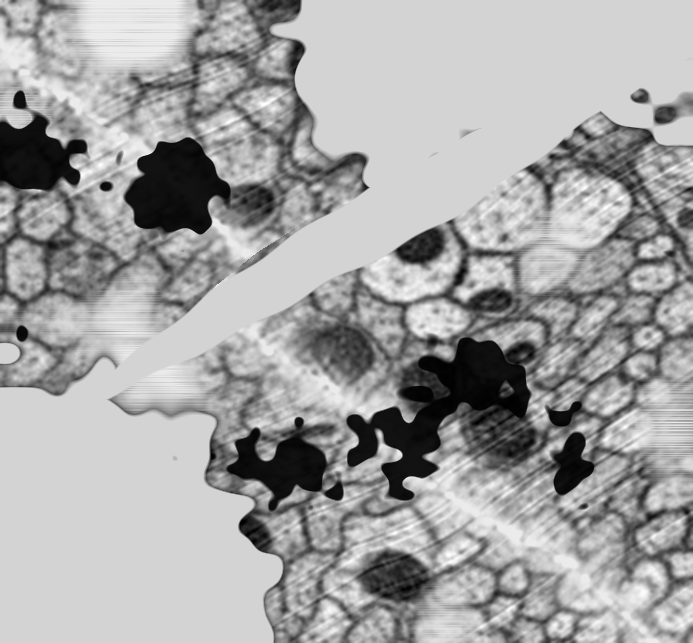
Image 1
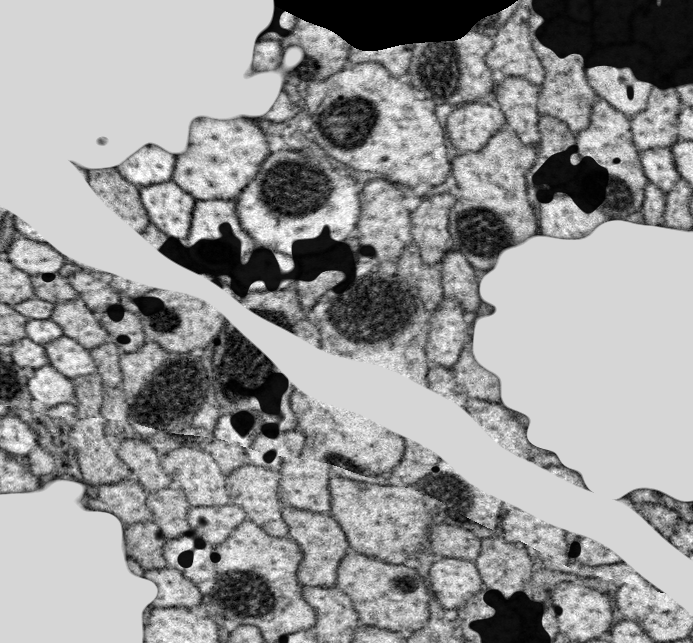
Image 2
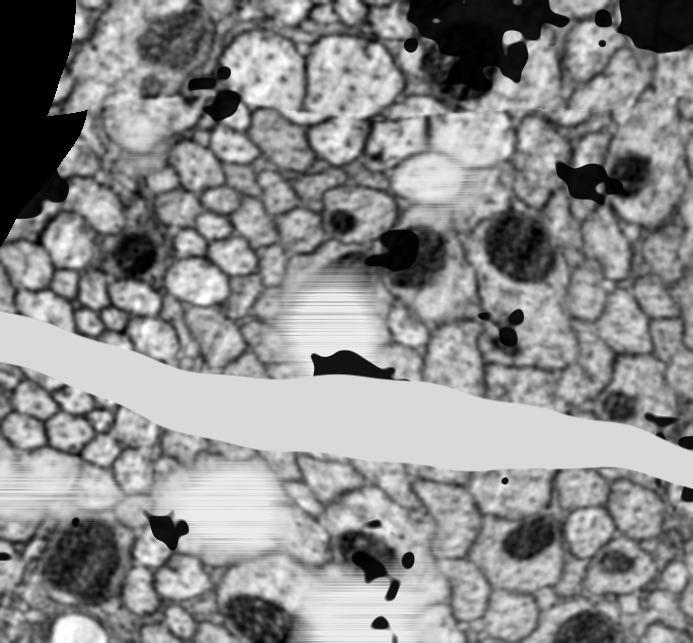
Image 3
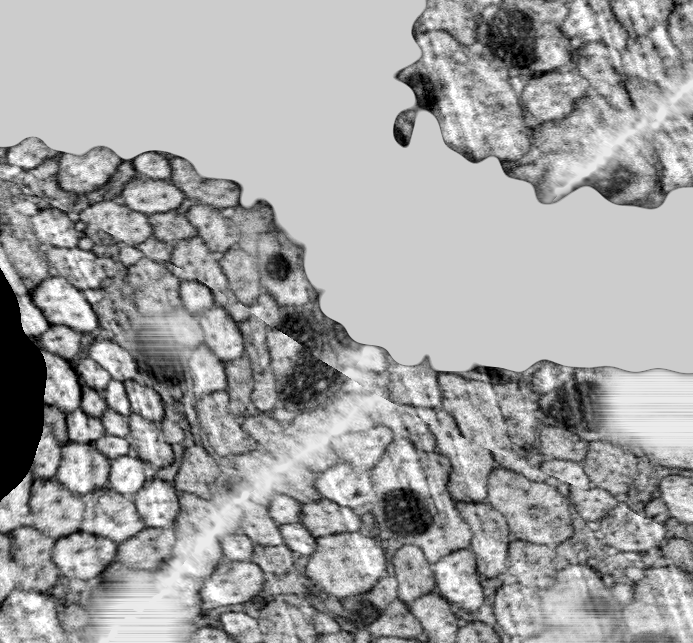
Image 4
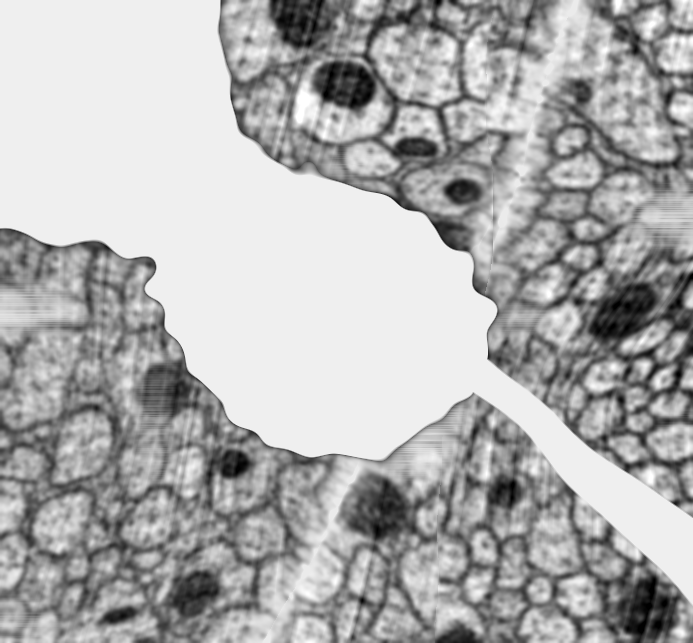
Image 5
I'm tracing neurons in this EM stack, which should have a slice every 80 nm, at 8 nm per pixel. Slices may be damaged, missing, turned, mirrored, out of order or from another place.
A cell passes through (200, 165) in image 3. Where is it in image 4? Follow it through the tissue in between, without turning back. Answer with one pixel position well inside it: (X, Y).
(127, 228)

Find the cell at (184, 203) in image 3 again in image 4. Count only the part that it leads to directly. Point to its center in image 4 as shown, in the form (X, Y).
(156, 287)

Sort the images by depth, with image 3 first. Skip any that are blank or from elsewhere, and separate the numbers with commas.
3, 1, 5, 2, 4

